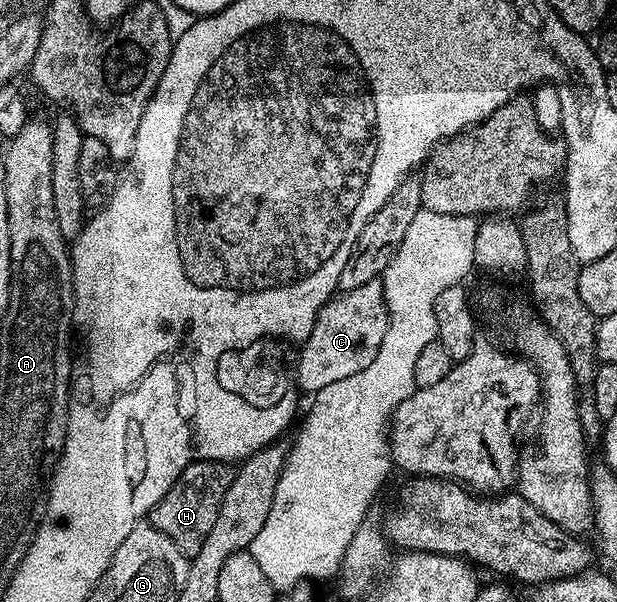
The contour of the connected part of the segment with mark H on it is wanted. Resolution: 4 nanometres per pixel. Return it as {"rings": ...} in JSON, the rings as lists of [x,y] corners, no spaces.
{"rings":[[[191,461],[170,491],[166,491],[166,495],[162,495],[159,503],[152,508],[150,524],[170,538],[184,554],[198,552],[210,527],[214,527],[218,507],[222,507],[222,495],[230,491],[233,472],[233,466],[226,461]]]}

